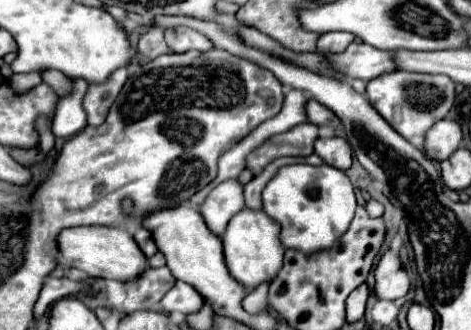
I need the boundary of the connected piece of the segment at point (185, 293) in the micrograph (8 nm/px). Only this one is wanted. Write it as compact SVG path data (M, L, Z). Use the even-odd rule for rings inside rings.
M177 280L175 286L161 298L161 310L165 314L169 312L183 312L183 314L191 314L197 312L203 306L203 296L187 282Z

